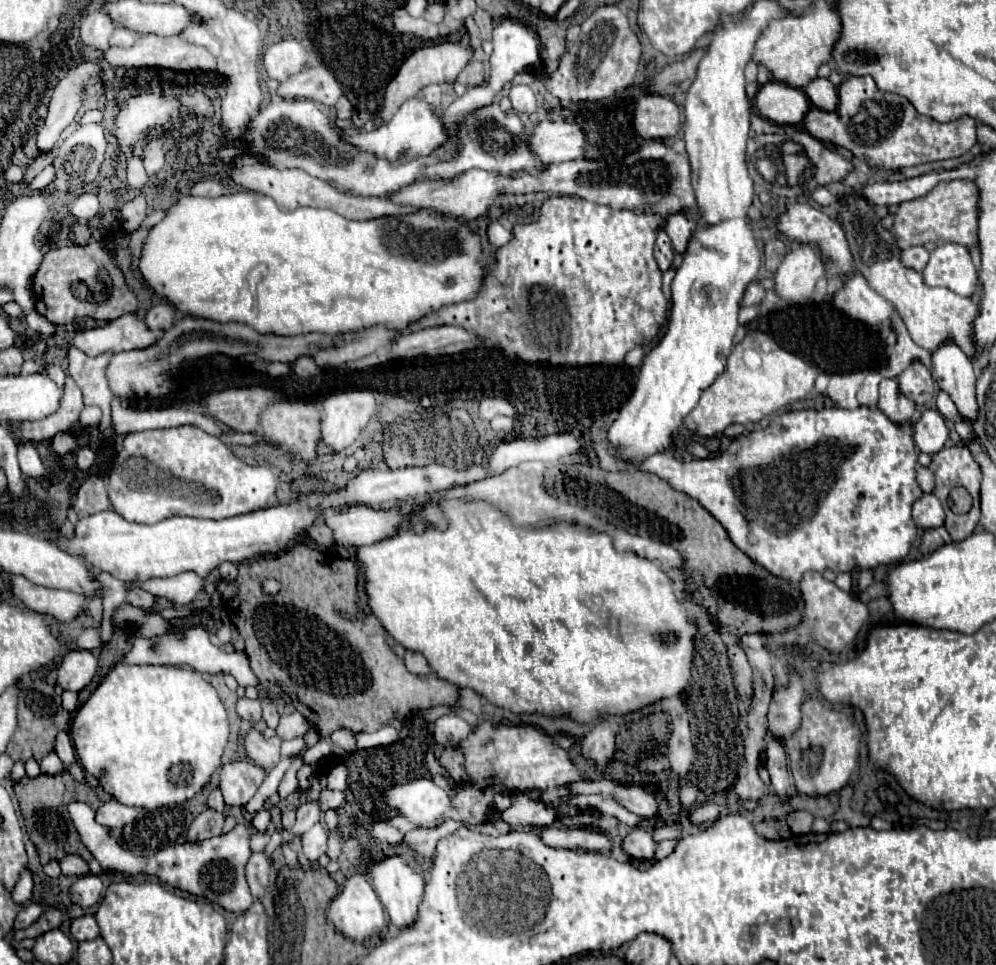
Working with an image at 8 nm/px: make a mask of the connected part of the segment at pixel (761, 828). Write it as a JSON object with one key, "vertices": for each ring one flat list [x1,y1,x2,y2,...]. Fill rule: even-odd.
{"vertices":[[772,820,772,822,760,822,756,824,756,832,768,840,780,840,780,838,788,838,790,830,784,822]]}

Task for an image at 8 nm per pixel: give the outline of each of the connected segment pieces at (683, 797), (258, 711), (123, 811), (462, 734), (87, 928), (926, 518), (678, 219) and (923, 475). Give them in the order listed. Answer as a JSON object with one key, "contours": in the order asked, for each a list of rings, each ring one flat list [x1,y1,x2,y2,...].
{"contours":[[[684,786,680,790,680,801,682,807,692,808,697,801,697,790,690,786]],[[240,698,238,700,238,706,236,706,236,712,242,720,246,722,254,722,258,724,262,720,262,706,258,700,253,700,249,698]],[[108,800,106,804,102,804,96,812,96,822,106,826,106,828,112,828,112,830,120,830,124,828,126,824,130,824,132,820,136,820,138,816,138,808,130,808,130,806,124,806,120,804,118,800]],[[446,714,436,720,434,728,434,740,438,746,448,748,448,746,458,746,468,734,472,732,472,726,466,724,460,716,456,714]],[[86,914,86,916,82,916,82,918,72,920,70,934,74,936,74,940,84,942,84,940,94,940,94,938,98,938,98,936,100,936,100,928,98,928,96,918,90,916,90,914]],[[924,494,920,500,914,502,912,518,922,530,944,526,944,510,940,500,934,494]],[[680,212,680,214,674,214,672,218,668,218,668,224,664,230,672,240,672,248,676,254,682,254,686,250,688,236,690,236,692,228,696,226,696,220,698,220,698,214,692,214,692,212]],[[922,468,918,472,918,484,920,484,920,488,924,492,932,492,932,488,934,488,934,472,930,468]]]}

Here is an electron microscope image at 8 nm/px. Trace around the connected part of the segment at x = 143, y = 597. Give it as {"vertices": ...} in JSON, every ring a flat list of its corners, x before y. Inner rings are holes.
{"vertices":[[132,588,132,590,128,592,126,602,132,604,132,606,138,606,138,608,142,608,142,610,152,610,154,604,156,604,156,598,154,598,152,594,140,590,140,588]]}

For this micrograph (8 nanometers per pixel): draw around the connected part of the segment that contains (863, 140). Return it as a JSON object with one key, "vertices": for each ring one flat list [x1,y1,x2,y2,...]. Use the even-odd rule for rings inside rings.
{"vertices":[[850,76,838,88,840,104,834,112,812,108,806,118,806,130,824,142,834,142,850,150,868,166,878,168,906,168,936,160,958,158,976,144,976,120,962,116,952,122,936,122,916,112,916,108,902,96,882,92,872,76]]}

